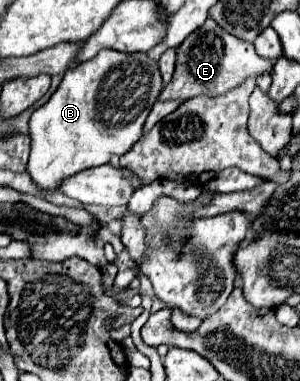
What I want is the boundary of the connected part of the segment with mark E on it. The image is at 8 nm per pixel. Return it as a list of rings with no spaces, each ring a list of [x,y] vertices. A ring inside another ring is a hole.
[[[211,17],[193,31],[183,45],[177,47],[177,61],[175,61],[175,73],[171,79],[171,87],[167,85],[165,91],[161,93],[161,101],[165,99],[191,99],[195,95],[209,95],[217,97],[227,93],[229,89],[237,87],[241,81],[247,77],[267,73],[273,69],[273,63],[269,59],[263,59],[255,53],[253,45],[247,41],[241,41],[221,29]]]

